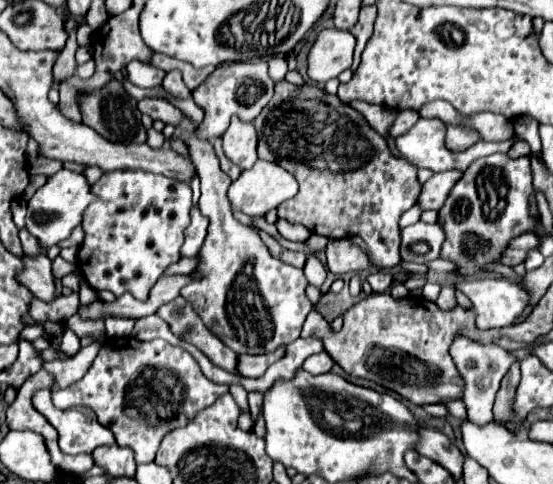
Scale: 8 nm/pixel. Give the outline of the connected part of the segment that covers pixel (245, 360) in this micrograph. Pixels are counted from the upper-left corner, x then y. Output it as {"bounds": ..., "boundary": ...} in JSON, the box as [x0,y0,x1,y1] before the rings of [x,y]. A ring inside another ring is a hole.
{"bounds":[237,348,283,378],"boundary":[[[279,348],[277,352],[273,354],[265,354],[265,356],[249,356],[249,354],[243,354],[239,356],[239,364],[237,364],[237,372],[243,374],[243,376],[249,376],[249,378],[259,378],[265,374],[265,370],[283,356],[283,348]]]}

